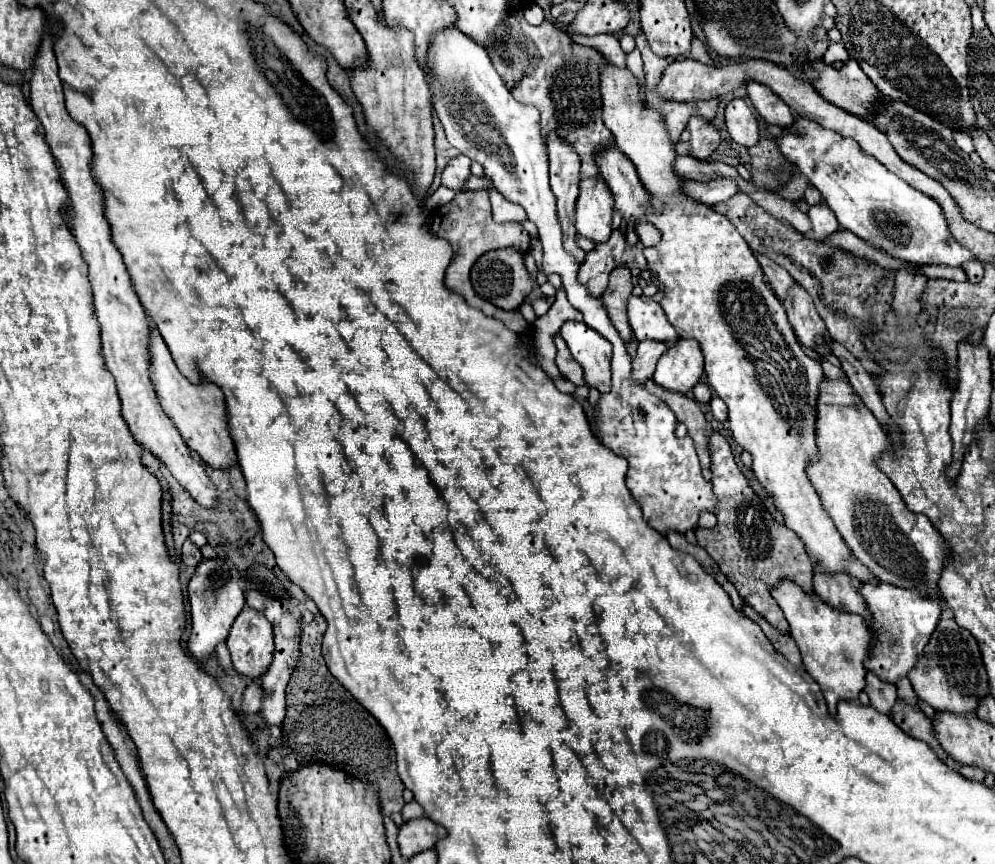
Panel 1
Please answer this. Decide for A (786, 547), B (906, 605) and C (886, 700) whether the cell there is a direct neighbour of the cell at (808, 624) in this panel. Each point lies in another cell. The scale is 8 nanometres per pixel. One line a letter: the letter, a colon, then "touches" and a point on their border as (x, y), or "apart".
A: touches (797, 585)
B: touches (870, 650)
C: touches (865, 680)

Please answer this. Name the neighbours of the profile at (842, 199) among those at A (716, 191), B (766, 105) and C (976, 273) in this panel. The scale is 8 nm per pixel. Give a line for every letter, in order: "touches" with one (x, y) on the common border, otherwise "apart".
A: apart
B: touches (793, 123)
C: touches (969, 261)

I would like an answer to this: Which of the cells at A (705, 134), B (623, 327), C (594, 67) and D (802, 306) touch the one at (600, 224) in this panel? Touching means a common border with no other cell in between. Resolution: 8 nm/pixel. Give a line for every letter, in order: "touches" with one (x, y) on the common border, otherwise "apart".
A: apart
B: apart
C: touches (589, 177)
D: apart

